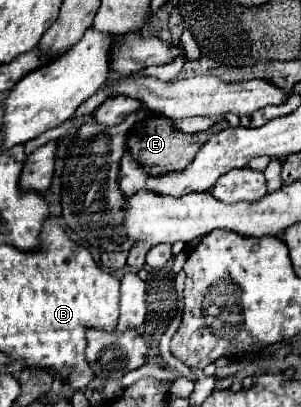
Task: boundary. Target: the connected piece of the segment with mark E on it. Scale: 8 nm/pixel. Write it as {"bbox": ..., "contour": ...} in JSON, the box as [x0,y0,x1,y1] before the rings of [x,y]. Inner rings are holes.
{"bbox":[126,116,208,174],"contour":[[[150,116],[144,122],[144,126],[132,128],[126,148],[150,174],[166,174],[166,172],[174,172],[174,170],[184,170],[194,160],[194,156],[198,154],[202,144],[206,142],[206,136],[208,136],[208,132],[182,134],[172,128],[172,120],[162,118],[162,116]]]}

